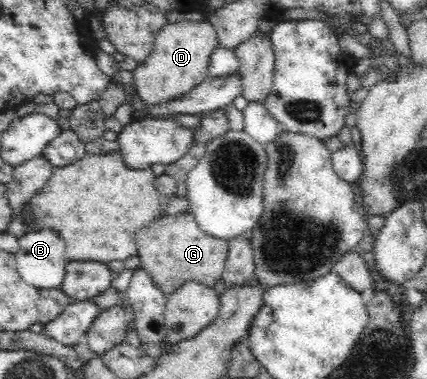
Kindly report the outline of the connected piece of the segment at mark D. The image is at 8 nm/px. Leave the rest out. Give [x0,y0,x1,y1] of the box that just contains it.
[133,18,219,102]

